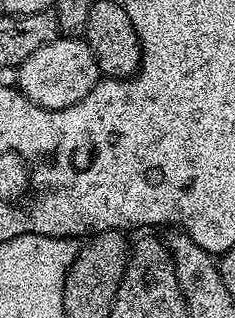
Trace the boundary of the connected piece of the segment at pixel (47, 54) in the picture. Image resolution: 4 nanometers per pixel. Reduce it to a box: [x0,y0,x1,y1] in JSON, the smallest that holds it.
[16,35,99,109]

